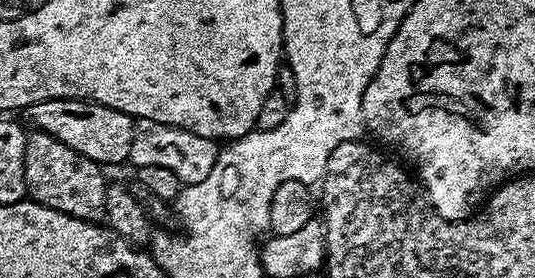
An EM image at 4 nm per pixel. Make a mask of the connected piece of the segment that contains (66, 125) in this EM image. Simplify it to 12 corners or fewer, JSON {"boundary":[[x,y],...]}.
{"boundary":[[45,100],[24,109],[97,164],[126,164],[135,117],[93,100]]}

